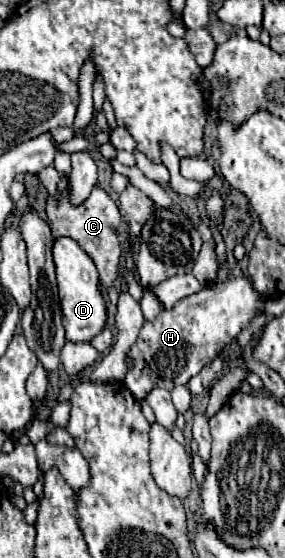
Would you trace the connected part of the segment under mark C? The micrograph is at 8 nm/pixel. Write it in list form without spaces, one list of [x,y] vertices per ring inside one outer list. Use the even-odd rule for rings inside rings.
[[[46,166],[42,172],[36,174],[36,178],[48,190],[46,220],[50,224],[52,232],[56,236],[74,238],[80,244],[80,248],[94,260],[94,264],[98,268],[98,274],[100,274],[100,286],[106,288],[106,290],[112,288],[116,284],[118,276],[120,276],[120,270],[122,270],[122,246],[120,246],[118,234],[116,234],[116,228],[122,222],[122,216],[120,216],[120,210],[116,206],[116,200],[100,184],[96,184],[92,188],[92,194],[84,200],[84,204],[72,206],[70,204],[70,188],[66,188],[66,192],[64,192],[60,202],[56,198],[56,188],[58,188],[58,182],[60,182],[62,174],[54,166]]]

